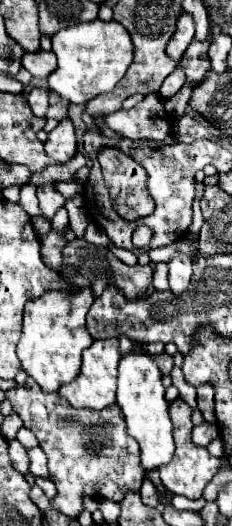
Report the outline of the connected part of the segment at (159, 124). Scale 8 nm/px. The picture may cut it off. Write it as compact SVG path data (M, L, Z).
M147 95L133 109L115 111L103 121L111 131L121 133L127 139L165 139L171 135L171 125L167 119L165 101L161 95Z

